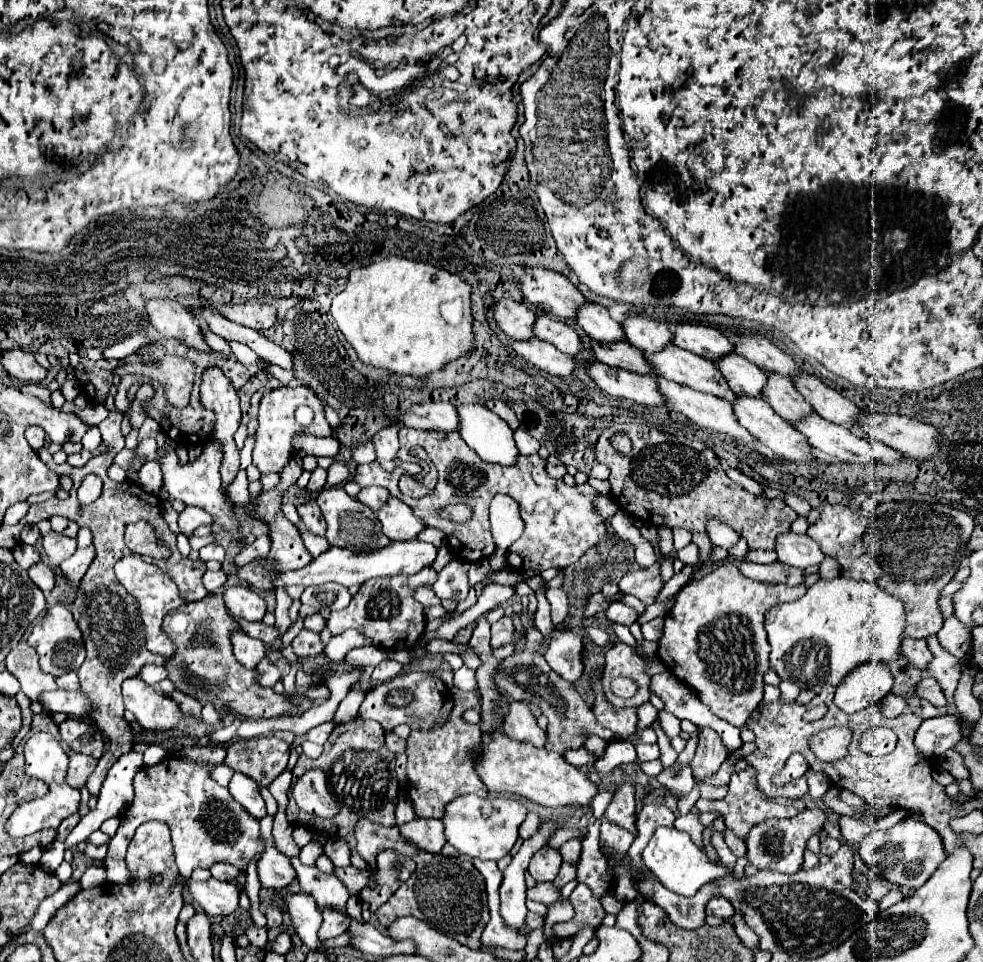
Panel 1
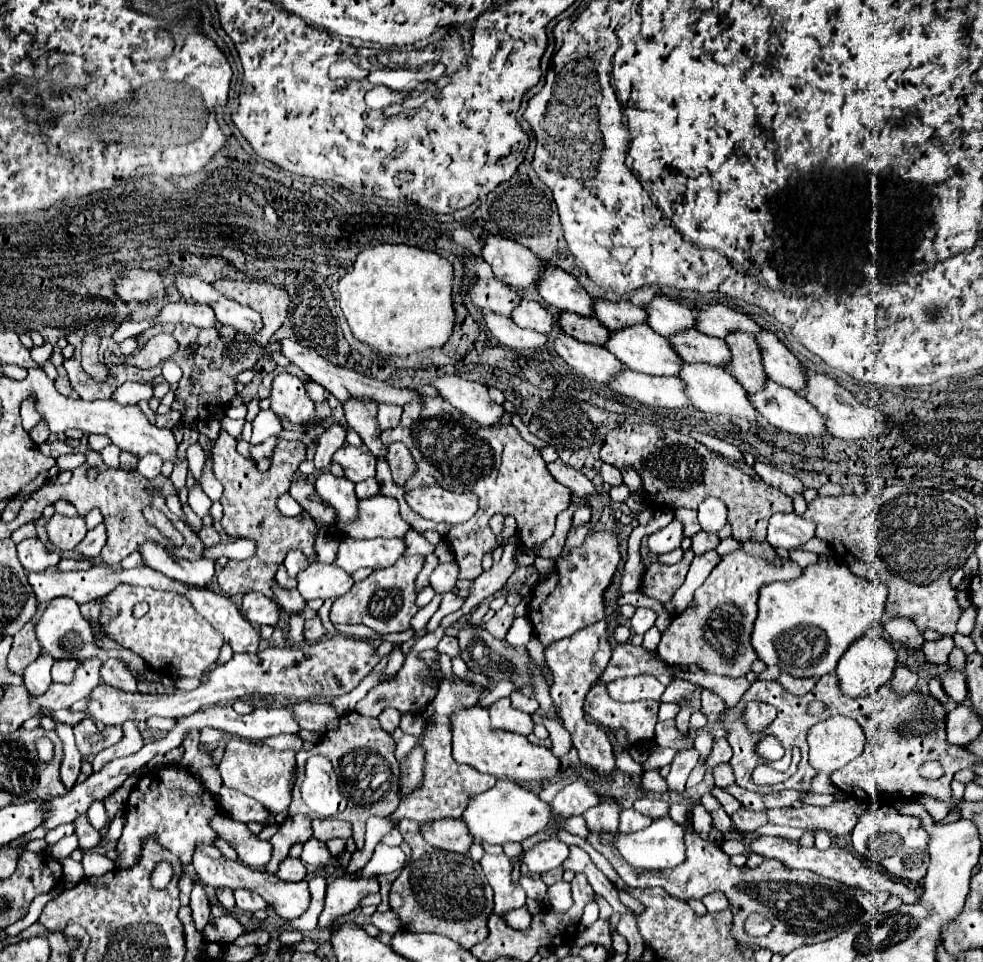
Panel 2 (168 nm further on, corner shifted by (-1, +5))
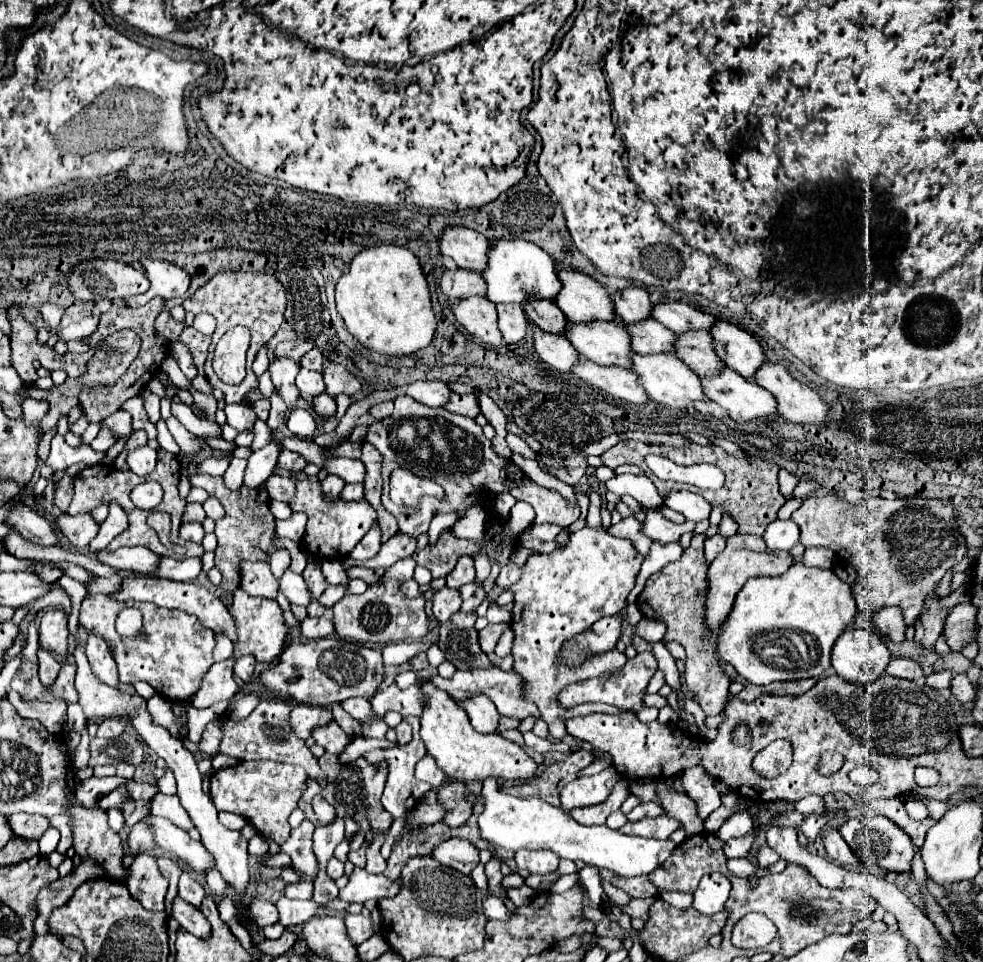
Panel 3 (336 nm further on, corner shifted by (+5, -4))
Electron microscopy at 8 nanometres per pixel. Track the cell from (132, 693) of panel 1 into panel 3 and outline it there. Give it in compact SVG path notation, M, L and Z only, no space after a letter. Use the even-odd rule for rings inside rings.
M88 634L86 656L88 656L88 662L92 666L92 672L102 682L116 688L118 686L118 668L116 668L116 662L114 662L114 658L110 654L110 648L108 648L106 640L96 636L96 634Z

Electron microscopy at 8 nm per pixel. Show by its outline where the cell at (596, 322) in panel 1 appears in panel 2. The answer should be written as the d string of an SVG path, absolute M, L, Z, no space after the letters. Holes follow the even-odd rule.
M546 263L544 279L538 283L538 293L548 305L556 307L558 311L594 317L594 299L578 285L572 275L560 271L558 267L552 267L550 263Z

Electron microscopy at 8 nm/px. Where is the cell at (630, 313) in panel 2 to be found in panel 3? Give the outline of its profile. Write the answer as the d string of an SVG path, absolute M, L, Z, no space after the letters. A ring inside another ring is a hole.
M556 268L562 288L554 302L568 320L614 320L614 304L608 292L592 276L574 268Z

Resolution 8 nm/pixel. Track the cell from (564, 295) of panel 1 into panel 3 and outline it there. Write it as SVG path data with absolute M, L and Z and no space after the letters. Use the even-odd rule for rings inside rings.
M448 226L442 230L438 244L440 252L450 256L460 268L470 268L476 272L486 268L486 252L490 244L478 232L462 226Z

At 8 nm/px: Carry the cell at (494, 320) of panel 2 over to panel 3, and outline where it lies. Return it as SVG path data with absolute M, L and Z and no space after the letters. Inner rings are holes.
M470 296L470 298L460 298L450 308L456 316L456 322L470 336L482 340L488 346L502 344L502 336L498 336L498 326L496 326L496 306L490 300L486 300L484 296Z

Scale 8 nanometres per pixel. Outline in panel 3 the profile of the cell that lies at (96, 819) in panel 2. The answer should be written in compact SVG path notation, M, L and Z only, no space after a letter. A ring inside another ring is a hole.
M92 776L92 778L84 780L84 782L78 786L75 798L78 802L82 802L86 808L96 808L96 800L98 800L98 796L106 796L106 794L110 794L114 788L119 787L120 784L127 781L129 780L118 776L102 778Z

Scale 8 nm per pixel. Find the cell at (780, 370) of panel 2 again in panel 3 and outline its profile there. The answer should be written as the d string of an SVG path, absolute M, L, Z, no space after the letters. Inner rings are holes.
M716 322L710 328L710 334L712 334L714 352L718 352L718 358L728 368L734 368L740 376L750 380L750 376L754 376L754 368L766 362L762 346L746 330L730 322Z

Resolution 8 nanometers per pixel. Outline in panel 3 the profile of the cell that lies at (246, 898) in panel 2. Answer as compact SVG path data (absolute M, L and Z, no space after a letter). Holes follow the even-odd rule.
M256 900L250 906L250 912L254 912L254 924L260 926L260 928L276 924L278 918L280 918L278 916L278 908L272 902L266 902L266 900Z

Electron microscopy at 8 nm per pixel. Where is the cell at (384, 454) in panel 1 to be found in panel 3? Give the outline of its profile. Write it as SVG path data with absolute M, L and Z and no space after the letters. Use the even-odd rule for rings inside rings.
M388 400L388 402L380 402L380 404L374 404L374 406L370 406L370 414L376 418L376 420L382 420L382 418L386 418L386 416L390 416L390 412L394 410L394 404Z

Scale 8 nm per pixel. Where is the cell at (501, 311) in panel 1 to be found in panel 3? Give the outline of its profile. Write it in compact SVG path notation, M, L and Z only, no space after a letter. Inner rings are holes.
M444 268L438 276L442 292L450 300L458 300L458 296L486 296L486 284L482 284L482 276L468 268Z

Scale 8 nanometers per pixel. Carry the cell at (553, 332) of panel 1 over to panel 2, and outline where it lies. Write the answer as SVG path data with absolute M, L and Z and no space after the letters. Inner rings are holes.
M522 299L516 311L512 311L512 321L520 327L534 329L540 333L550 333L552 331L552 315L546 307L542 307L538 301L532 299Z

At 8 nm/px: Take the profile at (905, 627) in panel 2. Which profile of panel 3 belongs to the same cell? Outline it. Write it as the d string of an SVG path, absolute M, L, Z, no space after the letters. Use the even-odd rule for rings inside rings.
M880 608L872 614L874 624L878 628L878 632L892 640L892 642L904 642L904 632L906 632L906 622L902 618L902 610L900 608Z

